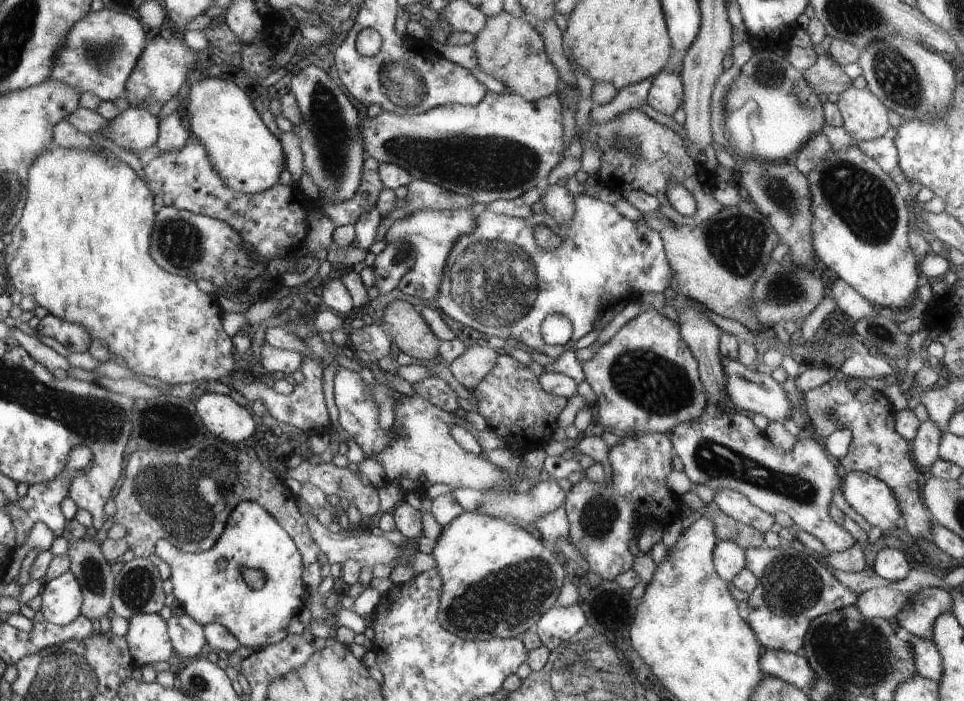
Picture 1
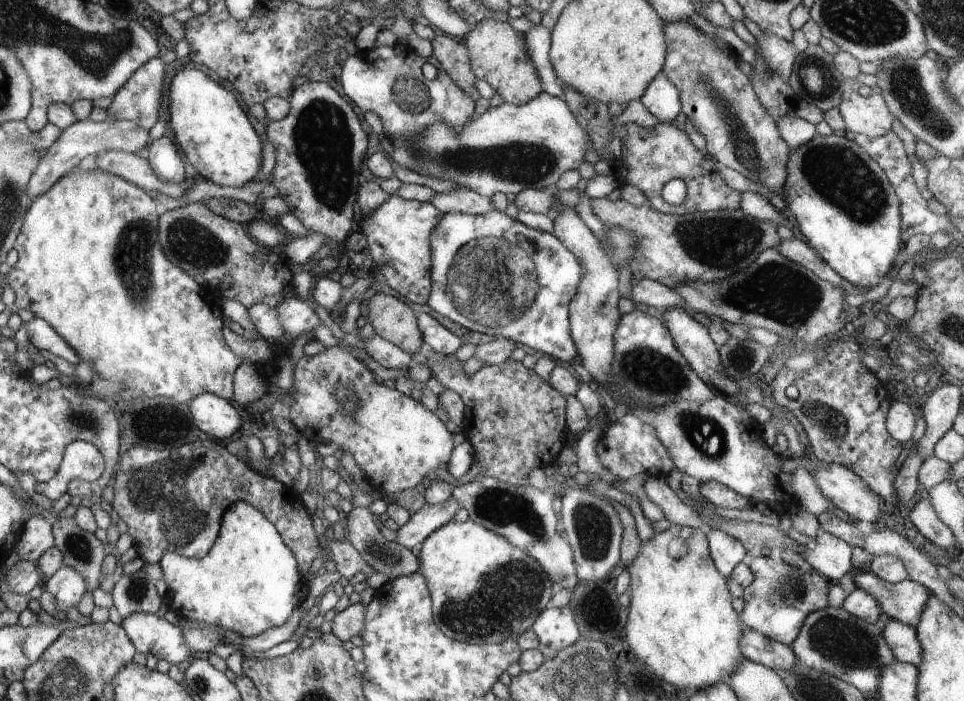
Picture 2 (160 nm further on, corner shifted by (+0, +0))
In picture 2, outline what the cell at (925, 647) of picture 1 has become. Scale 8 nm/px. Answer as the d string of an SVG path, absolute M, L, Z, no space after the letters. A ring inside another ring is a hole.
M889 619L883 628L882 636L896 659L917 668L923 650L913 626Z

